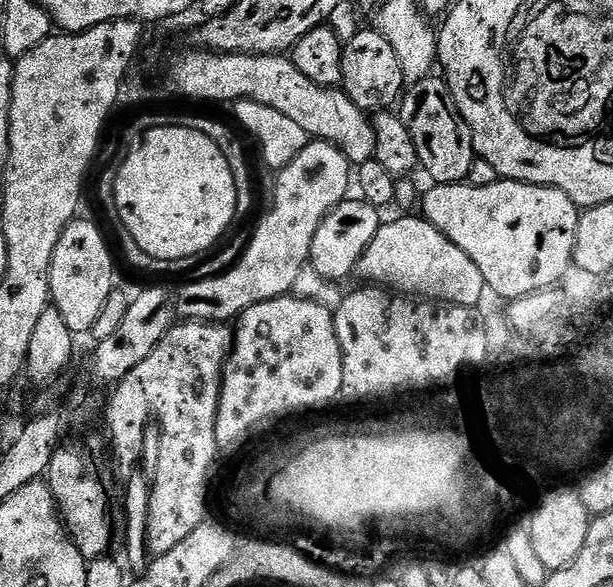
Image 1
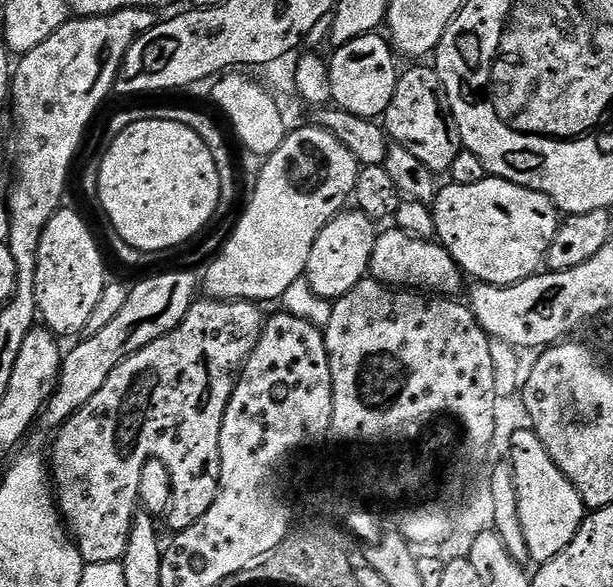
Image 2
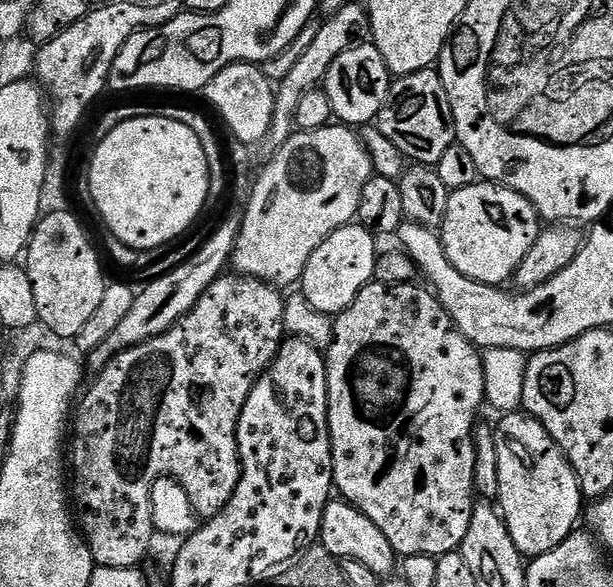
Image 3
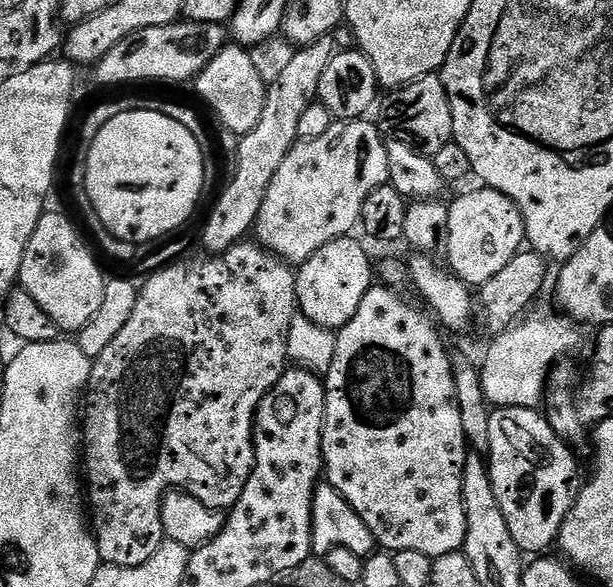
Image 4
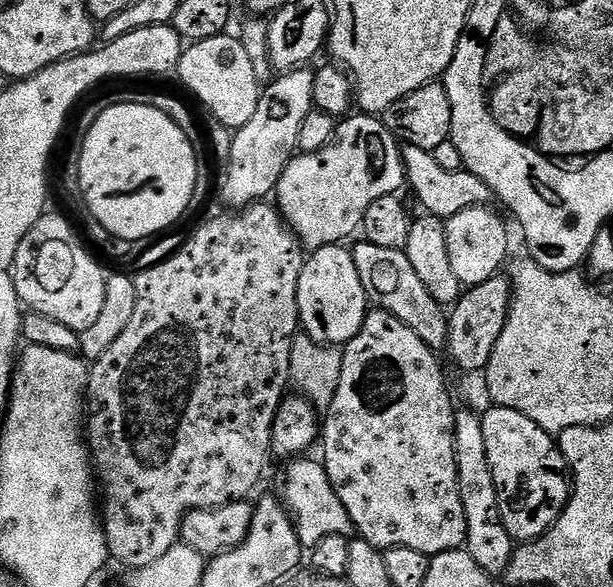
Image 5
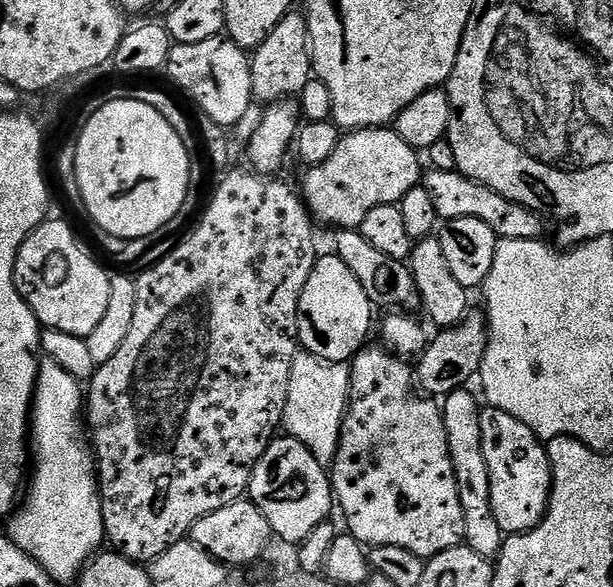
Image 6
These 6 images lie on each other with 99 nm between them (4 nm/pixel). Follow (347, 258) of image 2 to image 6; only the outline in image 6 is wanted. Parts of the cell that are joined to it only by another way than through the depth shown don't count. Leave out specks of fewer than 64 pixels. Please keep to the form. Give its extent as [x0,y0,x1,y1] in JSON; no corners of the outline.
[298,254,372,364]

